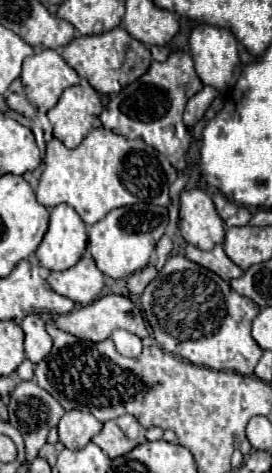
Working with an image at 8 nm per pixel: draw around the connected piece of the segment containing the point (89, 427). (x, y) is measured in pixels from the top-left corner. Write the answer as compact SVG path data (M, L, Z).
M71 409L61 417L57 425L59 441L67 449L83 449L91 441L91 437L101 431L101 427L103 425L91 413Z

